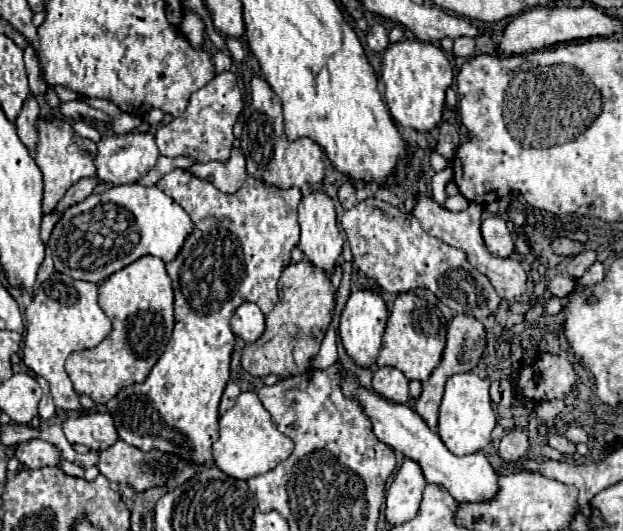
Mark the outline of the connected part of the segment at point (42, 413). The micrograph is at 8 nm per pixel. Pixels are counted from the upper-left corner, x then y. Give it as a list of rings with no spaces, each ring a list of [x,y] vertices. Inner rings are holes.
[[[37,377],[41,389],[43,389],[43,399],[39,403],[39,416],[43,419],[49,419],[53,413],[55,413],[55,403],[51,399],[51,393],[49,393],[49,383],[43,379],[43,377]]]

